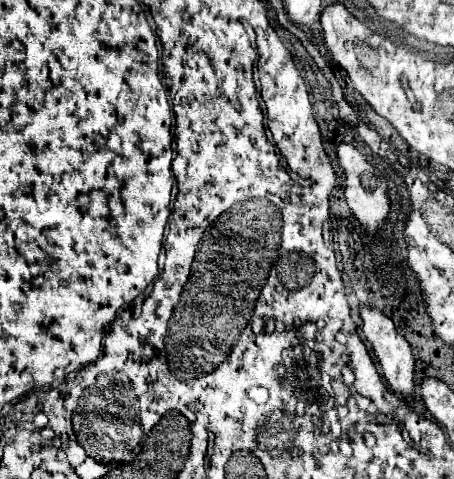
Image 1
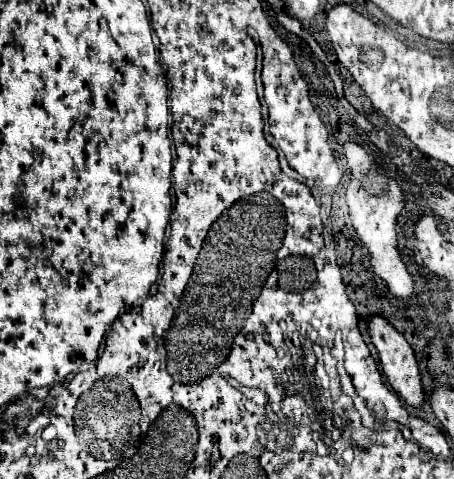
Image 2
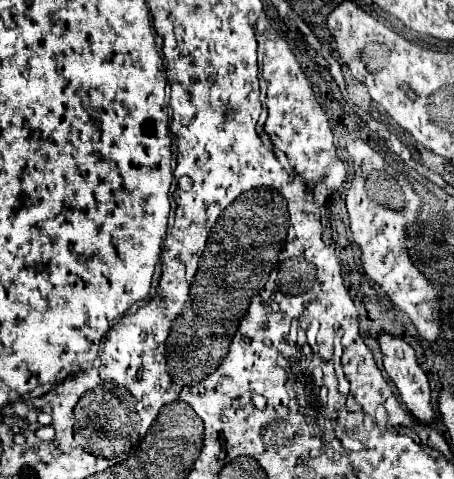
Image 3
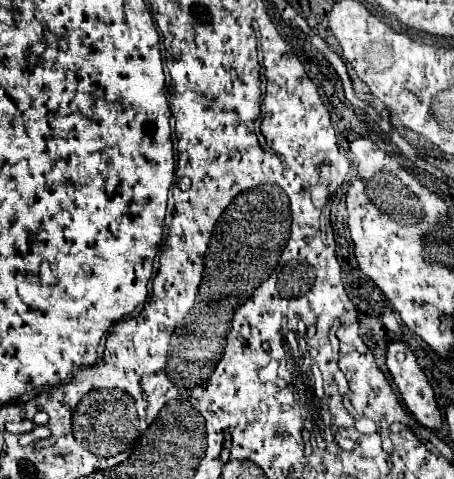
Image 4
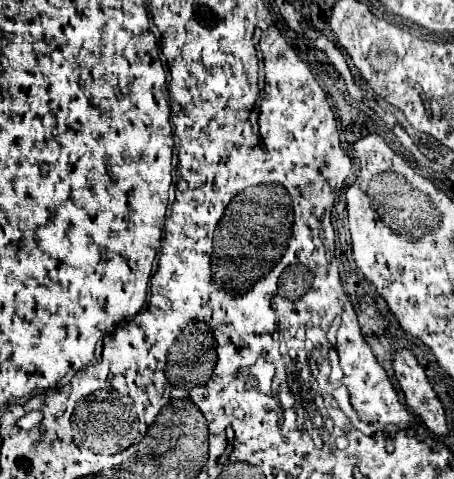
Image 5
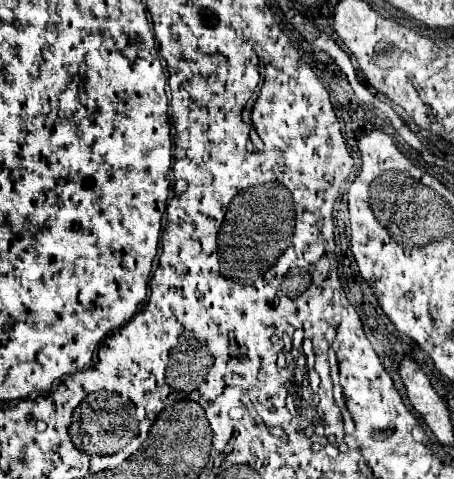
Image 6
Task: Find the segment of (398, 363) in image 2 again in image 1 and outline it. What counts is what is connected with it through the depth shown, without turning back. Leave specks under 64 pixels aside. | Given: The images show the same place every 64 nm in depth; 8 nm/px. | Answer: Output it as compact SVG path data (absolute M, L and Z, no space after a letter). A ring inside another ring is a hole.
M362 308L360 310L360 318L364 322L362 330L364 330L364 336L366 340L372 344L374 348L374 354L378 356L378 362L382 366L382 372L384 372L384 378L386 382L390 384L390 388L394 392L400 392L408 398L414 396L416 392L416 382L414 382L414 356L412 356L412 350L410 350L410 344L406 342L406 338L394 328L392 320L388 316L384 316L382 312L374 310L374 308Z

